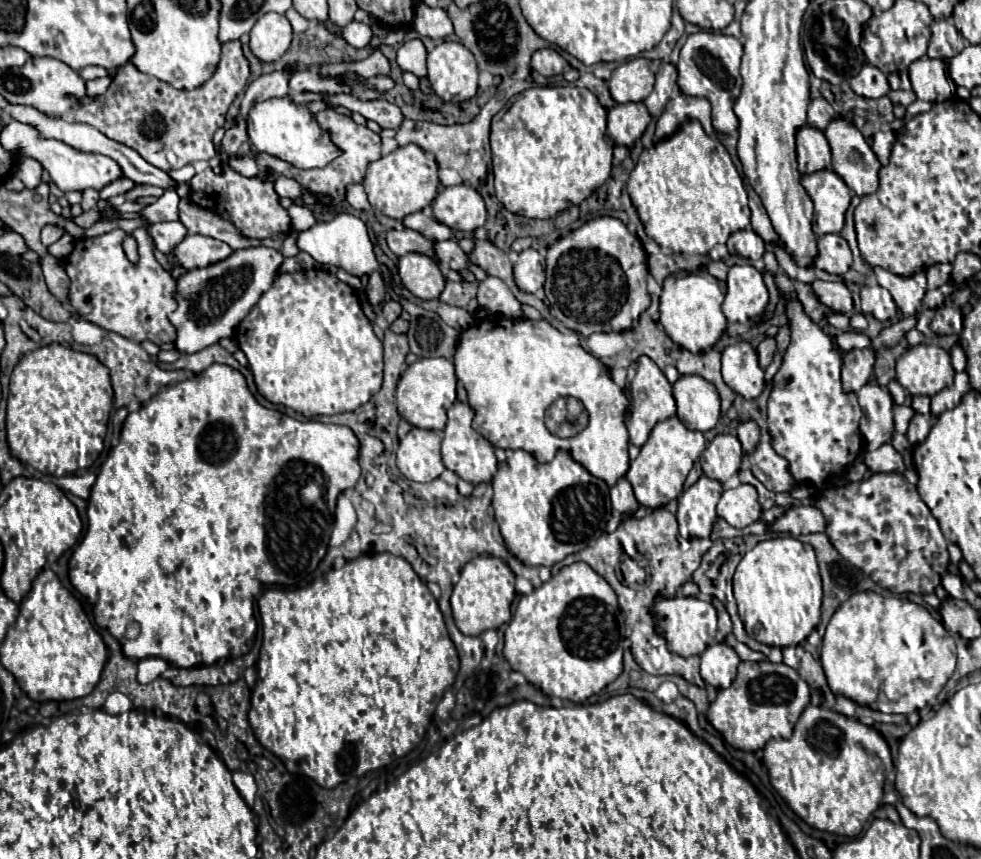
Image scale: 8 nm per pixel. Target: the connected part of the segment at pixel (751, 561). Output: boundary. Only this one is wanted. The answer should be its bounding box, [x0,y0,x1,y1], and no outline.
[733,536,822,646]

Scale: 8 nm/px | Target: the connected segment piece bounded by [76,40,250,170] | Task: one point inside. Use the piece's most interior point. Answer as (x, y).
(171, 128)

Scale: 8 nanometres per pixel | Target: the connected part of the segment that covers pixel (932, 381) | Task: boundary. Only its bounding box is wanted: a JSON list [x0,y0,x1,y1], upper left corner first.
[896,344,954,396]

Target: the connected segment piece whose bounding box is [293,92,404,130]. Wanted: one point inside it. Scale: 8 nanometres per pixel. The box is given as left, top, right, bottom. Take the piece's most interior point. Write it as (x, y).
(385, 114)

